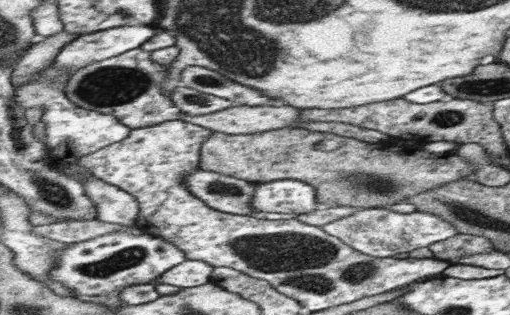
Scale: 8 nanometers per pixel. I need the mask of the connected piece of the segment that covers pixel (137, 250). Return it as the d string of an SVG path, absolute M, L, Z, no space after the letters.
M112 232L99 238L85 242L72 243L61 253L58 265L50 275L59 282L65 283L70 289L75 289L79 296L101 296L113 292L116 288L145 284L157 276L171 270L174 266L187 260L186 252L177 248L175 244L161 237L147 233L131 234L130 232Z

